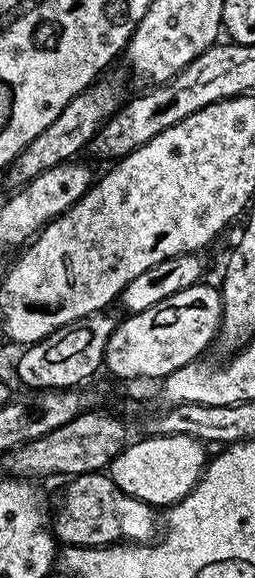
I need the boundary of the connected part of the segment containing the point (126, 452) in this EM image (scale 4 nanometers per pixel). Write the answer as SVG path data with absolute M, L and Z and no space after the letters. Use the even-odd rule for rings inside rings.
M149 435L143 441L131 440L110 460L108 475L124 495L140 499L151 507L175 505L196 487L208 460L207 446L188 435Z

